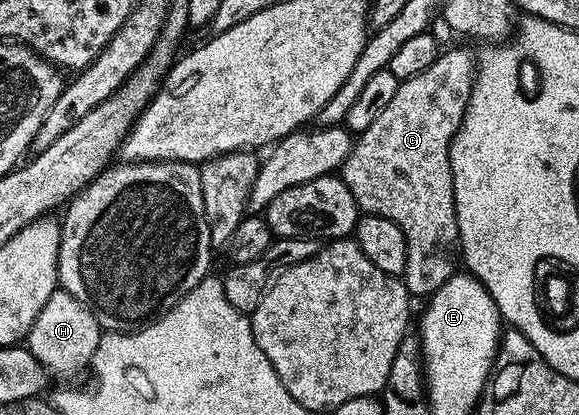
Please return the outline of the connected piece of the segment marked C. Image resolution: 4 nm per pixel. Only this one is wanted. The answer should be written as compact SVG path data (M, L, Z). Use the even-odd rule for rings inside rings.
M454 47L439 51L436 62L432 62L428 70L399 83L392 102L384 106L383 112L376 117L376 122L372 122L368 130L357 133L348 158L340 169L340 178L348 186L348 190L352 190L352 198L356 198L363 213L383 216L400 226L408 250L406 270L400 279L406 285L406 291L414 298L429 298L460 268L456 202L450 169L450 143L464 118L464 110L472 94L476 56L466 48Z

